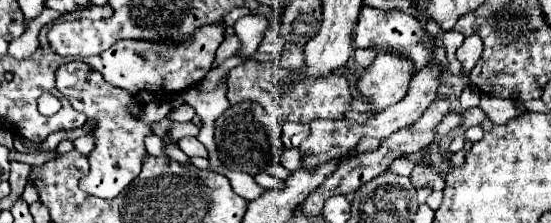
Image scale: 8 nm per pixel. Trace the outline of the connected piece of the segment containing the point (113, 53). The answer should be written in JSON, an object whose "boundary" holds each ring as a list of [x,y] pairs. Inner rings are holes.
{"boundary":[[[206,25],[194,33],[192,43],[188,45],[162,45],[162,43],[150,43],[150,41],[120,41],[114,43],[110,49],[106,49],[100,55],[79,58],[94,67],[110,85],[122,87],[136,95],[142,89],[150,89],[156,95],[162,93],[180,93],[188,87],[194,87],[200,83],[206,73],[210,71],[214,63],[214,53],[218,45],[224,41],[224,25]]]}

